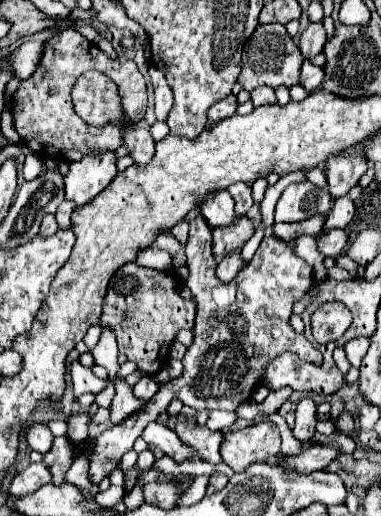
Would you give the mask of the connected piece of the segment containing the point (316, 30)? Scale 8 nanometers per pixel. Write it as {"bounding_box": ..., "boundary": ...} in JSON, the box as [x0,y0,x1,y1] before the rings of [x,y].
{"bounding_box":[299,22,327,58],"boundary":[[[321,22],[317,24],[309,24],[307,30],[301,34],[299,38],[299,50],[305,58],[313,58],[319,52],[323,52],[323,46],[327,42],[327,32],[323,28]]]}

